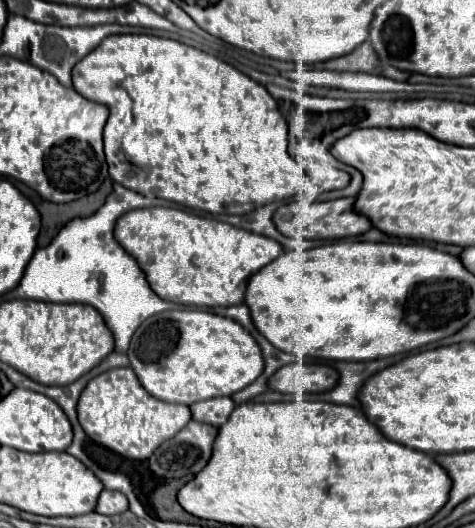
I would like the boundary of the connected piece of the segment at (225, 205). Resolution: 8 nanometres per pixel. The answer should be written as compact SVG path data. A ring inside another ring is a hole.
M114 35L114 37L106 37L106 41L102 41L102 45L98 45L98 49L94 49L90 55L86 55L82 61L78 61L78 65L74 65L72 83L74 83L74 89L82 97L108 107L110 117L104 127L104 153L106 153L108 173L116 183L120 183L128 189L134 189L142 195L152 195L152 197L160 197L166 201L174 201L178 205L184 205L184 207L190 207L196 211L214 213L214 215L218 215L218 213L246 215L246 213L254 211L256 207L262 207L270 201L280 201L282 193L292 195L294 191L296 193L300 191L294 185L294 181L302 181L302 177L300 177L300 171L296 169L296 161L288 153L288 125L286 125L284 117L278 113L278 105L272 99L272 95L266 91L264 85L252 81L248 75L240 73L232 65L228 65L204 51L198 51L194 47L188 47L188 45L172 41L172 39L154 37L154 35ZM282 169L284 169L284 175L288 177L286 181L292 181L292 183L284 185L286 191L282 191L282 185L280 185Z

